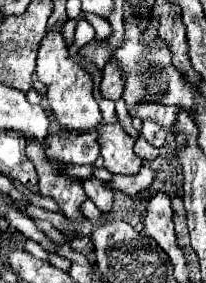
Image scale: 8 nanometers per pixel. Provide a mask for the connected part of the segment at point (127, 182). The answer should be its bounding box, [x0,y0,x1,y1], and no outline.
[107,165,155,197]

